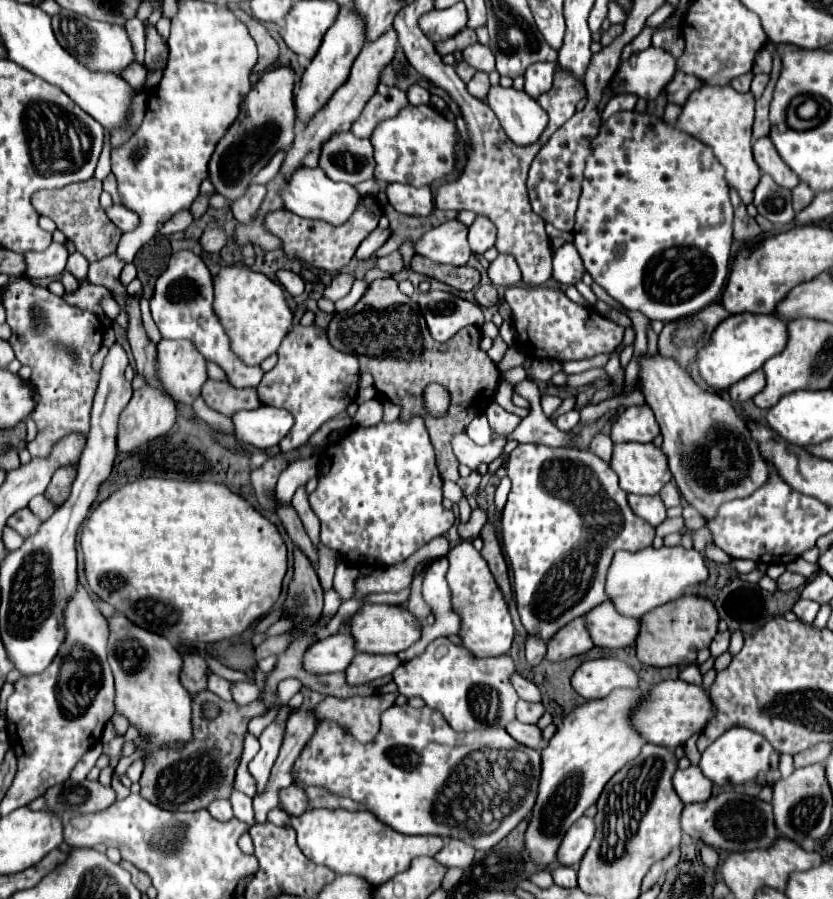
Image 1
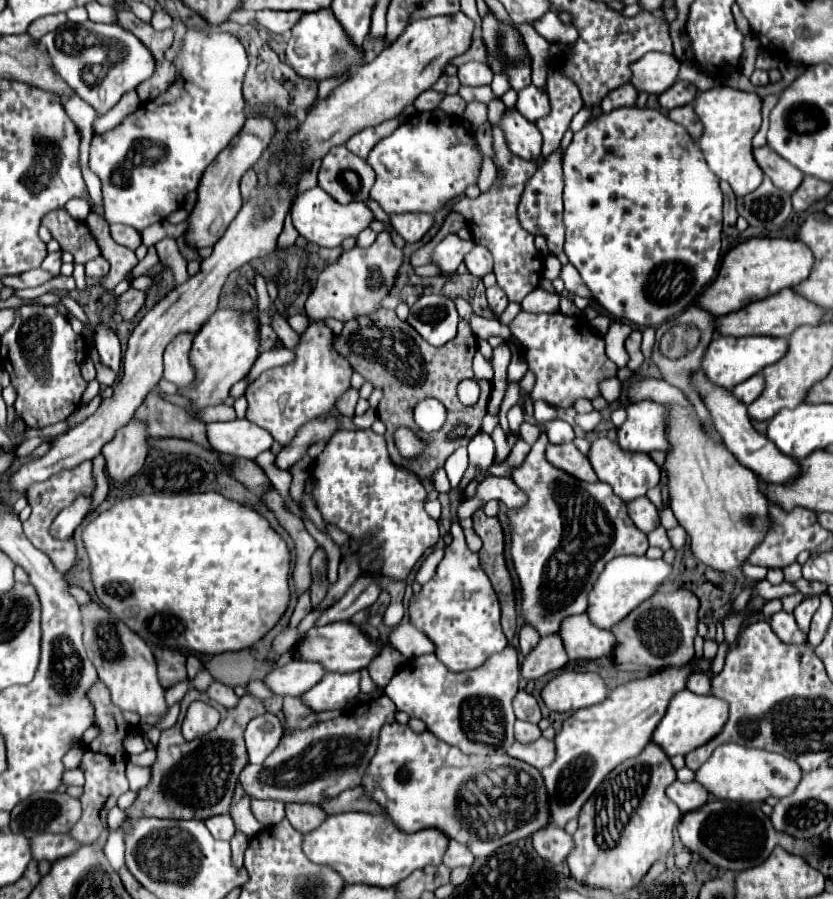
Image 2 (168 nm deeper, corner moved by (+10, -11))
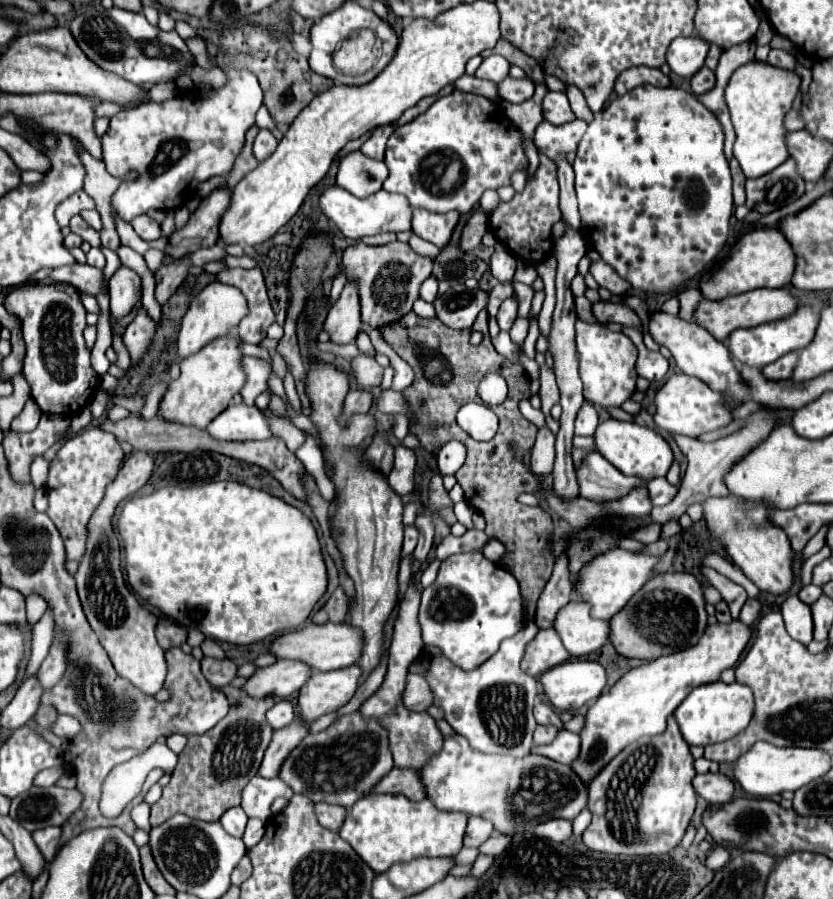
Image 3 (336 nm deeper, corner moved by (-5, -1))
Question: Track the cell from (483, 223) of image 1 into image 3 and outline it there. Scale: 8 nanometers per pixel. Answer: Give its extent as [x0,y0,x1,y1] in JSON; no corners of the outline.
[489,249,517,281]

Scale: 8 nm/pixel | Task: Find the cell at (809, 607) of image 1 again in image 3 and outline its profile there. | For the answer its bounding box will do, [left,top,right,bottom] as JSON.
[781,595,813,645]

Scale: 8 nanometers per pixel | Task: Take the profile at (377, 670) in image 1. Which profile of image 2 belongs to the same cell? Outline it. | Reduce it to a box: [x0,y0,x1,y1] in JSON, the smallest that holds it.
[300,673,360,713]

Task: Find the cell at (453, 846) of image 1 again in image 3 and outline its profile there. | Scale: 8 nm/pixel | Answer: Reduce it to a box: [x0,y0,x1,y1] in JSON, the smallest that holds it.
[463,817,493,847]

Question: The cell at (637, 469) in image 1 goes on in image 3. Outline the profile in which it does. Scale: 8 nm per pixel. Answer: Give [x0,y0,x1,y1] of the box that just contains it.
[595,419,673,483]

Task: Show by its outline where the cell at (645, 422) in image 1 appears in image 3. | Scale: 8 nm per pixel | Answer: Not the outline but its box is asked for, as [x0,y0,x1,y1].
[653,373,733,437]

